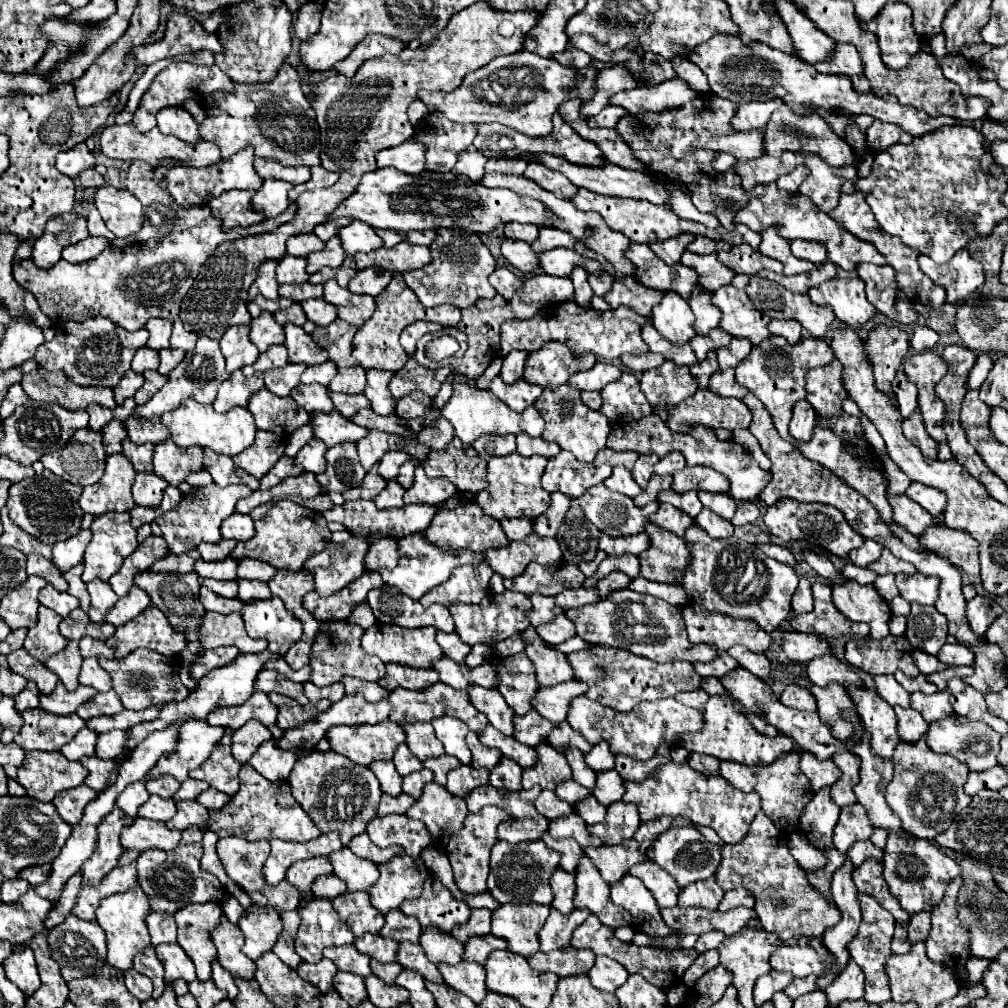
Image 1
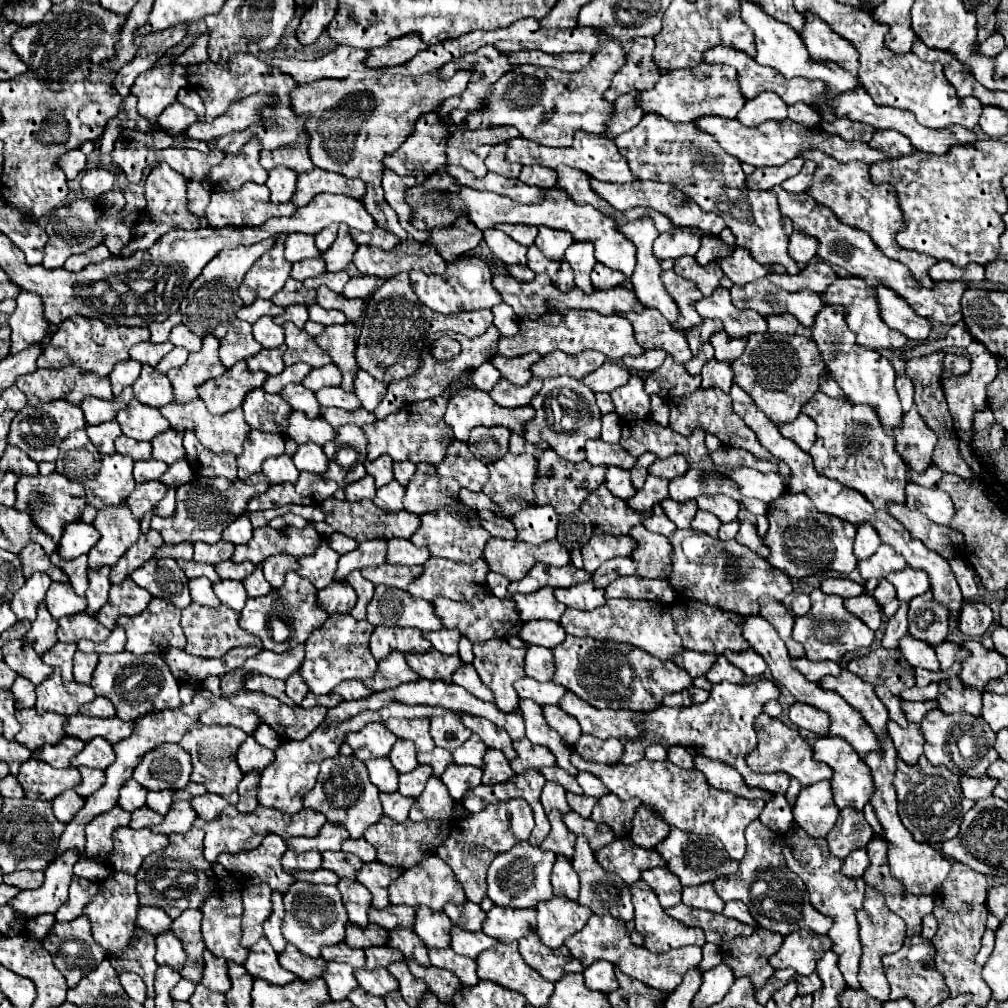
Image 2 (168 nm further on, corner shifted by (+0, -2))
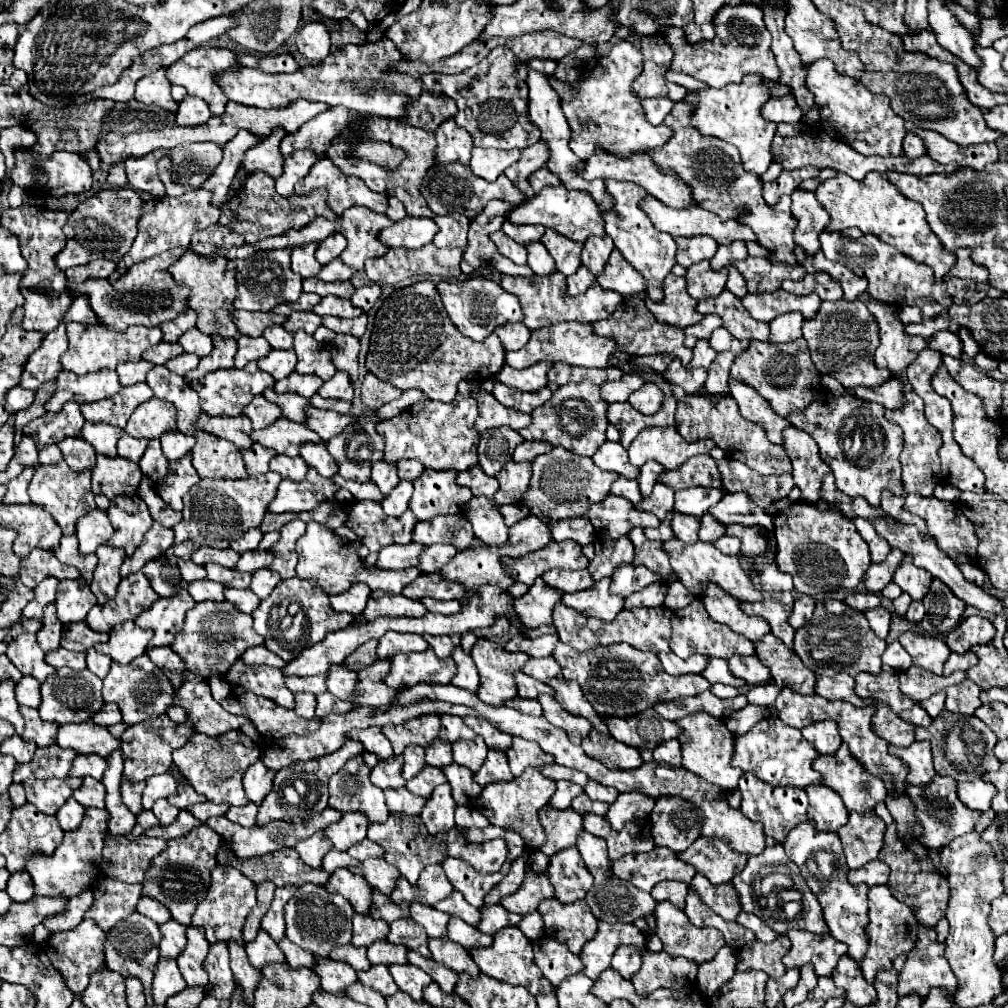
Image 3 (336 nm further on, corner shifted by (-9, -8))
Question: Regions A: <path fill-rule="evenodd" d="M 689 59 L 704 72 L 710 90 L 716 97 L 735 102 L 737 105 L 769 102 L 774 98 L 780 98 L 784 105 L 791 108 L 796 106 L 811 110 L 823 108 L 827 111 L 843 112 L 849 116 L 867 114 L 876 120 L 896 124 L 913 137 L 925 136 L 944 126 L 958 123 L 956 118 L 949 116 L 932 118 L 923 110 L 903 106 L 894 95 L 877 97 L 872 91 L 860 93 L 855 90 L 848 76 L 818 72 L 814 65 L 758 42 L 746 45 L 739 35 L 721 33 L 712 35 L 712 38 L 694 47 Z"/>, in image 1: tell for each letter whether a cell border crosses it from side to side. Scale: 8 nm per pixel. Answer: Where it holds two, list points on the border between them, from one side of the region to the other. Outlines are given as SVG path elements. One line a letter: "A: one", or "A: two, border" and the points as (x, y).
A: one

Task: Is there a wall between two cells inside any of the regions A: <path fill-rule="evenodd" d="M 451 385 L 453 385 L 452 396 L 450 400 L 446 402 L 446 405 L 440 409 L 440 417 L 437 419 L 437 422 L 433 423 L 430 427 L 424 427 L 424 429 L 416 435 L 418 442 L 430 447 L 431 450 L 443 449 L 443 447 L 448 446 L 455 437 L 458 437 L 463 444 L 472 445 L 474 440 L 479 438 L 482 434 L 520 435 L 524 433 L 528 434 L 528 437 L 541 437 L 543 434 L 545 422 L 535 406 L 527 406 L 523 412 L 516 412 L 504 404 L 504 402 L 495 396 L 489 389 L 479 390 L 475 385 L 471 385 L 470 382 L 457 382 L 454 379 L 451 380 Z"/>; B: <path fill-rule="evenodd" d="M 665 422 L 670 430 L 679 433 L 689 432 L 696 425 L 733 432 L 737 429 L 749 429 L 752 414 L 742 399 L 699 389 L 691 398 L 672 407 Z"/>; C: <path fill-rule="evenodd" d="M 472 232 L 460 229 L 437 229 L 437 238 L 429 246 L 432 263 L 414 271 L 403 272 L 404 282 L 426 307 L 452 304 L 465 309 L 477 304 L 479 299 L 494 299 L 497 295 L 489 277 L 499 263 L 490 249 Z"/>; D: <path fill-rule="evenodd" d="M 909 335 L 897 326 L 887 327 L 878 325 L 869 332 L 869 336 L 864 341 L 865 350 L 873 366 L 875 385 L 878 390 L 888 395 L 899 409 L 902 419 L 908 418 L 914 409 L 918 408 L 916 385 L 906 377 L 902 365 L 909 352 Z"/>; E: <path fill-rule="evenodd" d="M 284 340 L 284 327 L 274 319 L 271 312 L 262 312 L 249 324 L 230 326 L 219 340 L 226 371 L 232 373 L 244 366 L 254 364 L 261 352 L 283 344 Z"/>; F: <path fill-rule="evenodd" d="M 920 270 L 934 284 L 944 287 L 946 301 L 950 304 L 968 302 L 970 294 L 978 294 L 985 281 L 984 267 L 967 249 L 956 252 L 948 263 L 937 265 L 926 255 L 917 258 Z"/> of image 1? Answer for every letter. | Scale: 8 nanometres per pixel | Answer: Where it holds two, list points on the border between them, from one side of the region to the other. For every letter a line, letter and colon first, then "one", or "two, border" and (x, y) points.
A: two, border (440, 416), (452, 426), (452, 433), (455, 436)
B: one
C: one
D: two, border (901, 368), (896, 372), (890, 385), (897, 402)
E: two, border (249, 324), (249, 339), (260, 352)
F: one

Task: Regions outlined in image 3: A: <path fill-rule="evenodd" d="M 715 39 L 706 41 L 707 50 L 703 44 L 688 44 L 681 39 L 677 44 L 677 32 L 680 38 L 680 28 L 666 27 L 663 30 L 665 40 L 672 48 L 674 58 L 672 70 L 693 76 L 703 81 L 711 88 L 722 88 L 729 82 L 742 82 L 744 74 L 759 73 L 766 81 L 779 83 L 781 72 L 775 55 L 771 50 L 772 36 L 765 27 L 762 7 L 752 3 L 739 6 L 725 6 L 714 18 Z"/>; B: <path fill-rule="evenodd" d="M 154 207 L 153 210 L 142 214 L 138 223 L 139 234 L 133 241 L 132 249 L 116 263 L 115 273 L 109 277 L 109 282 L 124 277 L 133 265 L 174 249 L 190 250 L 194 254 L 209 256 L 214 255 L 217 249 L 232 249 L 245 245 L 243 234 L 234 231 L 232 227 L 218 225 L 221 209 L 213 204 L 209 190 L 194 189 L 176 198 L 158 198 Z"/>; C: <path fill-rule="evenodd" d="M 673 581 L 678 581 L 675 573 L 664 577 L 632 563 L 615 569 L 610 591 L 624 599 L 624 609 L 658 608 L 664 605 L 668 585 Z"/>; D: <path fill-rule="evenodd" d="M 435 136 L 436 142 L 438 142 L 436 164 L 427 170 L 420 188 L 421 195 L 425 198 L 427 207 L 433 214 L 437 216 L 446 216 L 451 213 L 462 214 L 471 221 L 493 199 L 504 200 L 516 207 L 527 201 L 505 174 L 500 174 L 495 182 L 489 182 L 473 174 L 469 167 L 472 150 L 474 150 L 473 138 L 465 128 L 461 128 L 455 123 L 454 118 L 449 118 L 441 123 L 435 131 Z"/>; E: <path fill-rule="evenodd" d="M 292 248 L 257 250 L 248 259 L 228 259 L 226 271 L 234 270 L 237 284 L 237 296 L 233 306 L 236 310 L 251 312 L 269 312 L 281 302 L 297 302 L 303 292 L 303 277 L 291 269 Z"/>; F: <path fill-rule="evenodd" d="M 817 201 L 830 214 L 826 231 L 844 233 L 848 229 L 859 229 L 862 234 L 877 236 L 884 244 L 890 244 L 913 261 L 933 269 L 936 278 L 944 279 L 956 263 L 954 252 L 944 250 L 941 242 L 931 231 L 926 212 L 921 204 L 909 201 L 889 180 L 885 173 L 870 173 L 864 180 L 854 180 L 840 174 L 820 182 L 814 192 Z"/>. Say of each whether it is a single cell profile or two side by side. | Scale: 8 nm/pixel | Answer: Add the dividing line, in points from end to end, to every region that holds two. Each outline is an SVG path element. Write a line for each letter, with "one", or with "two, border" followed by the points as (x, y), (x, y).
A: one
B: two, border (217, 224), (200, 228), (190, 238), (189, 249)
C: two, border (667, 585), (661, 582), (649, 583), (623, 598)
D: two, border (436, 163), (459, 161), (468, 165)
E: one
F: one

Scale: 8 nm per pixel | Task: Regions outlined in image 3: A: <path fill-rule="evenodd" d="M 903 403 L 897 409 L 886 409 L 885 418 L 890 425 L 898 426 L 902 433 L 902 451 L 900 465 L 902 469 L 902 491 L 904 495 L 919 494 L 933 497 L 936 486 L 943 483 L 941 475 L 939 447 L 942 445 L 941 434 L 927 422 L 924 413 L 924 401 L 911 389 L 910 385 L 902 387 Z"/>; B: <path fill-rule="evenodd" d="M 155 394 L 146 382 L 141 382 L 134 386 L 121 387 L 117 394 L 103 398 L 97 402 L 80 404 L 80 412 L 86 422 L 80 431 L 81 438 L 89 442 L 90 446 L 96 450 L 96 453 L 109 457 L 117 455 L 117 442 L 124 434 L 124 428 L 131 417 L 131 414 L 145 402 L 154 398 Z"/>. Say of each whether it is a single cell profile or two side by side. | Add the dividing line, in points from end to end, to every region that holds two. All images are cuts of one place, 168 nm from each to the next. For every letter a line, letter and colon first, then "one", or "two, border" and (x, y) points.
A: one
B: two, border (86, 421), (109, 423), (123, 429)

